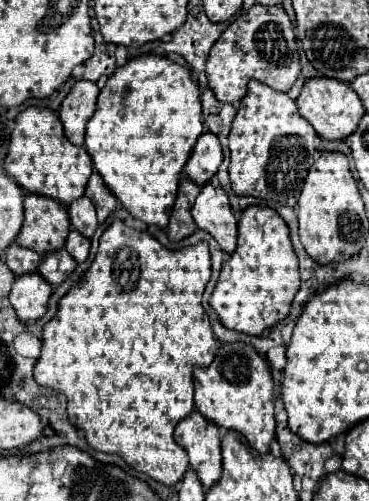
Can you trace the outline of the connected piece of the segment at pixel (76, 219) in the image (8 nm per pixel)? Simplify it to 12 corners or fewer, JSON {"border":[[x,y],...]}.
{"border":[[86,196],[68,206],[74,230],[90,238],[98,226]]}

